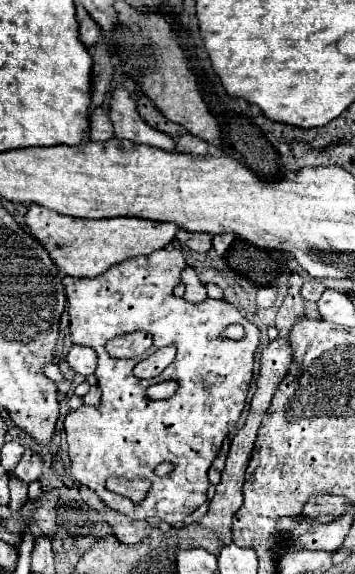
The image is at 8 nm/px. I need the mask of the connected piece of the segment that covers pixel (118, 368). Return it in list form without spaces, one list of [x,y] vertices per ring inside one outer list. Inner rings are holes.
[[[158,249],[150,253],[148,257],[128,259],[94,279],[76,279],[76,277],[62,279],[66,287],[66,297],[70,303],[72,341],[76,345],[88,345],[98,353],[96,377],[102,389],[100,405],[80,407],[76,411],[70,411],[64,419],[64,431],[68,435],[68,449],[70,449],[70,459],[72,459],[72,475],[82,485],[94,489],[108,507],[132,519],[160,517],[168,521],[170,525],[184,521],[192,511],[196,511],[206,501],[206,491],[210,485],[206,473],[212,461],[218,457],[222,441],[228,437],[228,433],[234,429],[234,425],[240,419],[240,413],[244,409],[244,401],[248,395],[248,387],[252,381],[254,353],[260,341],[258,327],[250,323],[232,303],[216,301],[216,299],[206,299],[202,303],[188,303],[182,297],[174,297],[172,291],[180,283],[180,275],[184,269],[186,269],[186,259],[180,249]],[[232,323],[240,323],[246,331],[246,335],[240,341],[224,337],[226,327]],[[130,331],[148,331],[152,335],[154,343],[144,353],[144,357],[150,357],[154,351],[166,345],[176,347],[176,359],[156,379],[144,381],[144,379],[134,377],[132,369],[140,361],[138,357],[136,359],[112,359],[106,353],[106,341],[118,335],[126,335]],[[168,379],[174,379],[180,383],[180,391],[174,397],[154,401],[146,395],[146,389],[150,385],[168,381]],[[164,461],[170,461],[174,465],[174,471],[168,477],[156,477],[154,469],[156,465]],[[108,477],[118,477],[118,479],[128,479],[128,481],[150,479],[152,487],[146,493],[144,501],[136,505],[128,497],[108,491],[106,489]]]

